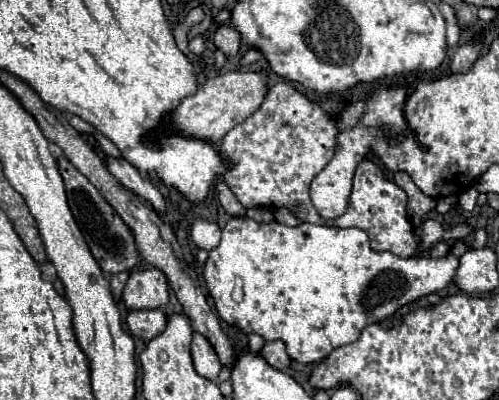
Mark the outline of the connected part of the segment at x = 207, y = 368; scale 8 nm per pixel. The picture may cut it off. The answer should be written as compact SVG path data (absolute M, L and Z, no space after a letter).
M193 333L193 343L191 343L191 355L193 355L193 365L195 371L211 381L217 381L217 375L221 371L221 363L219 357L213 349L213 345L201 335L201 333Z

